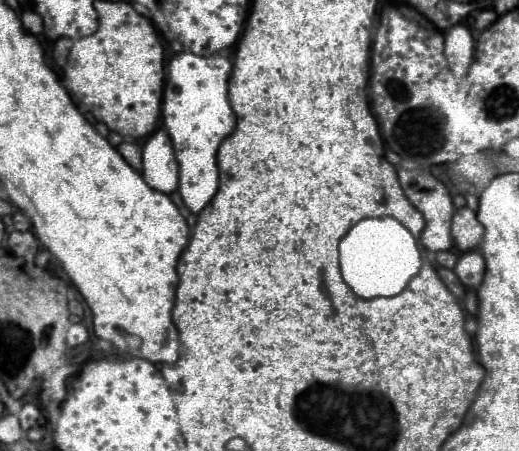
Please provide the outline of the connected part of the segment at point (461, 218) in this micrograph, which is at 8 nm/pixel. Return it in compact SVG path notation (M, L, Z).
M463 206L463 208L455 210L455 214L453 214L451 234L453 234L455 246L461 252L469 252L479 246L479 242L483 238L483 226L479 224L475 212L469 210L467 206Z

